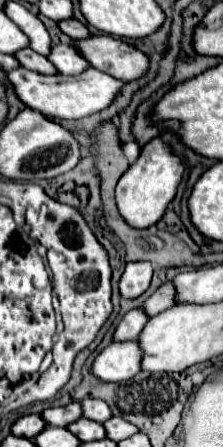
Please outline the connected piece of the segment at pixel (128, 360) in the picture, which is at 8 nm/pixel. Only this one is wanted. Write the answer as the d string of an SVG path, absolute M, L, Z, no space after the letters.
M113 342L91 364L95 378L107 384L131 380L141 368L141 348L137 342Z

